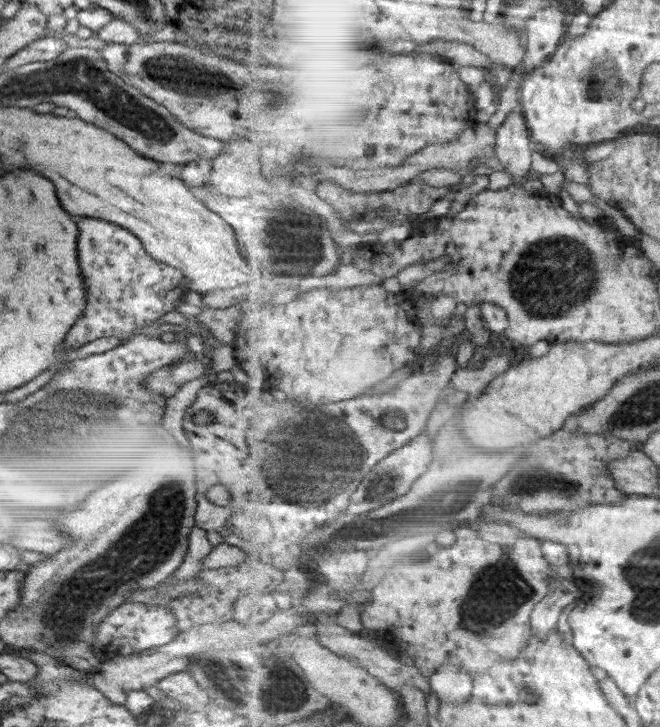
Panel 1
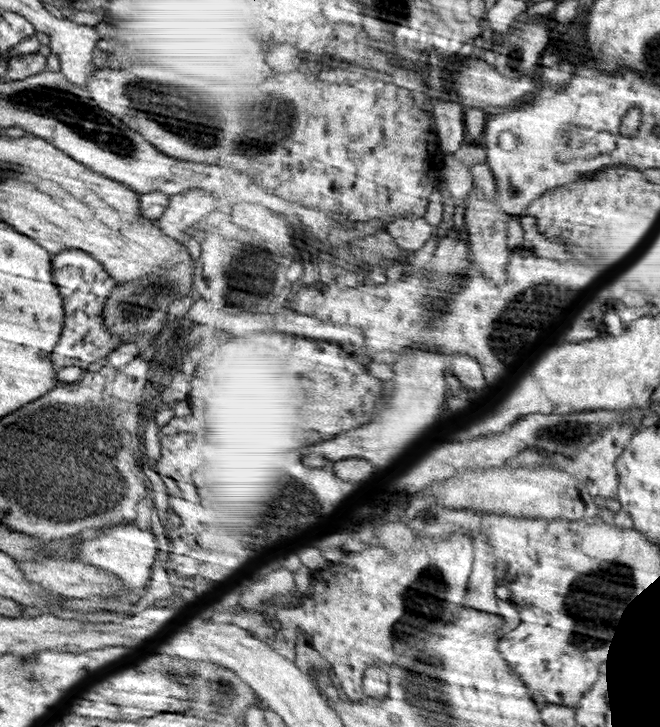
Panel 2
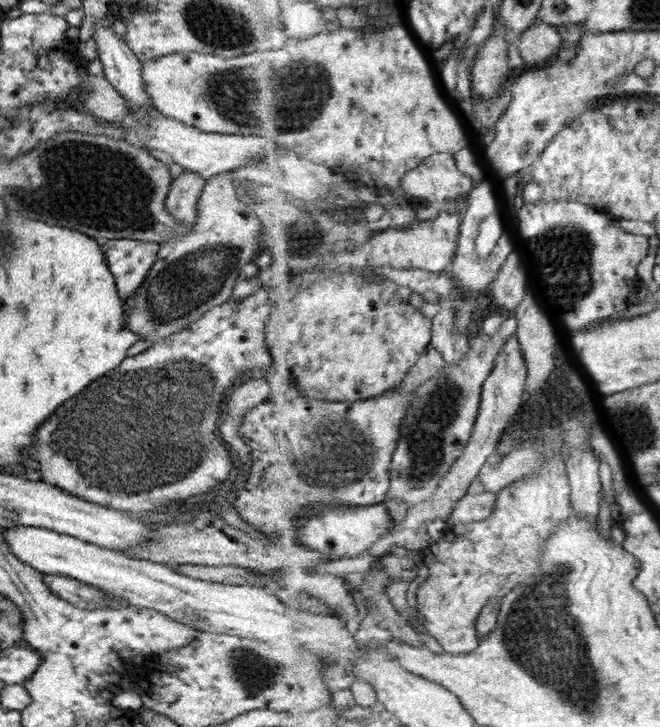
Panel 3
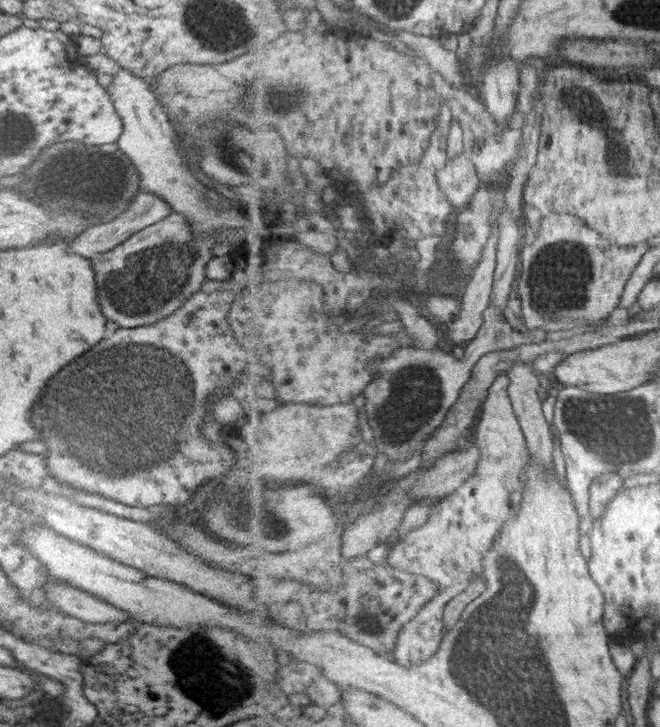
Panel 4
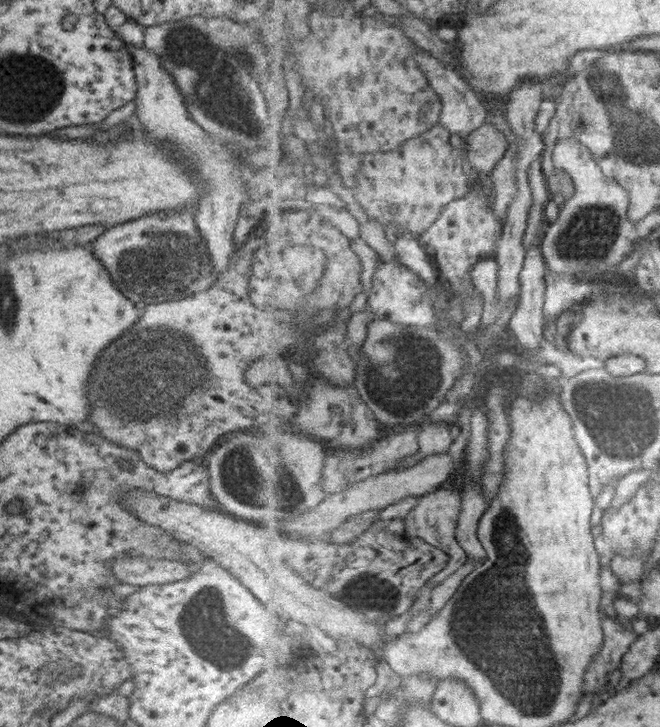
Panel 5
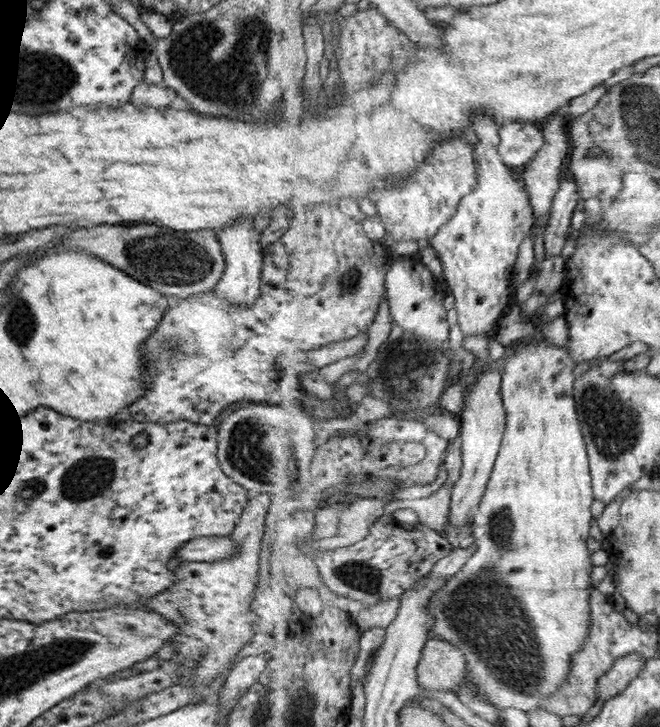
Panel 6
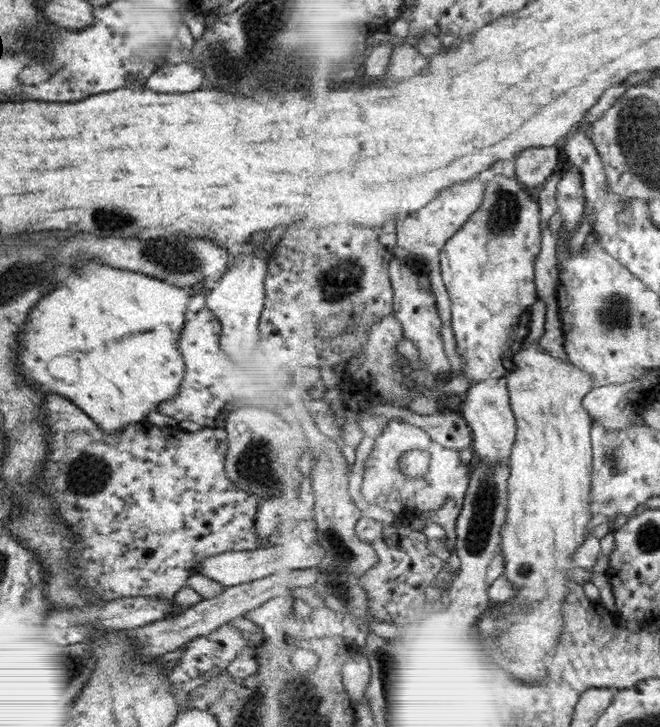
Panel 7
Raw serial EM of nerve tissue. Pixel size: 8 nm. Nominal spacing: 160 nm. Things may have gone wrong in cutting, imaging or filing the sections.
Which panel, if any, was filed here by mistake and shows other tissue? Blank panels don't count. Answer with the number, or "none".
none

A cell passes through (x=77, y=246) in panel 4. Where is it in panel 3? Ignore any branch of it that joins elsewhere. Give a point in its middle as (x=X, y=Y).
(x=181, y=201)

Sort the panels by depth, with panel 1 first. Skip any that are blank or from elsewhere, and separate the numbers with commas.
1, 2, 3, 4, 5, 6, 7

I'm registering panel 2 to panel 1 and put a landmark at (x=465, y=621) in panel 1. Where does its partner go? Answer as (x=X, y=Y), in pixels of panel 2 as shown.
(x=392, y=643)

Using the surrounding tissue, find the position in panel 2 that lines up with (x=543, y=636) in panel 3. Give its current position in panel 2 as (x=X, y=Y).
(x=418, y=688)

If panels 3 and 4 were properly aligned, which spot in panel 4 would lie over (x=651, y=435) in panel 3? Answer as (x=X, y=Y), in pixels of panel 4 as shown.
(x=648, y=431)

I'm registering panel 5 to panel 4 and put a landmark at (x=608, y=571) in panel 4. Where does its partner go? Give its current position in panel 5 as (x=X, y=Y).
(x=611, y=540)

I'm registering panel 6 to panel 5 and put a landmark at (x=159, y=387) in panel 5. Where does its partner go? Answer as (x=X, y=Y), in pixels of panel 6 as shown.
(x=176, y=373)

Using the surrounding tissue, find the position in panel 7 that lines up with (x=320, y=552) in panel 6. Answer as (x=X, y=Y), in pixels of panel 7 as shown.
(x=329, y=574)

